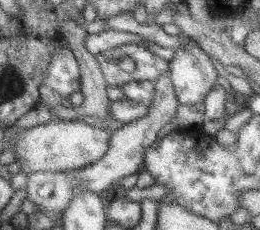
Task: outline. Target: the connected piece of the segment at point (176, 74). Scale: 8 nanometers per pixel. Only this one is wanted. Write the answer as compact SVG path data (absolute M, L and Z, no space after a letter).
M183 37L182 50L166 54L169 79L173 93L182 105L195 105L217 84L217 72L209 56L199 45Z

